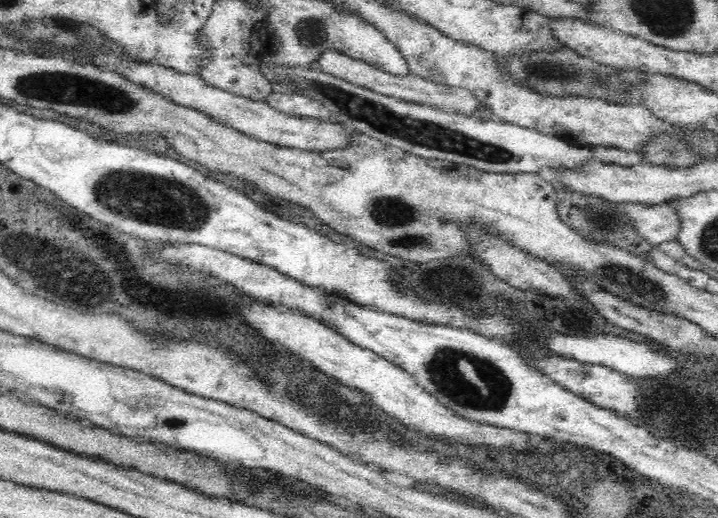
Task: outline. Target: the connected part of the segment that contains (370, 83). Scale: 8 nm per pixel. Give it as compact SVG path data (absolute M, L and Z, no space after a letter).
M334 49L322 53L321 59L319 60L319 69L325 73L347 80L348 82L352 82L358 86L368 88L377 93L386 94L412 103L428 105L431 107L435 106L442 110L460 112L462 115L466 114L469 116L470 112L474 112L474 110L476 110L476 106L478 106L478 101L476 101L476 97L473 95L473 92L470 92L470 90L466 90L465 88L438 84L436 82L426 80L419 74L410 72L408 74L400 74L400 76L398 76L397 74L386 72L381 68L376 68L362 60L356 60L350 55L339 53Z

